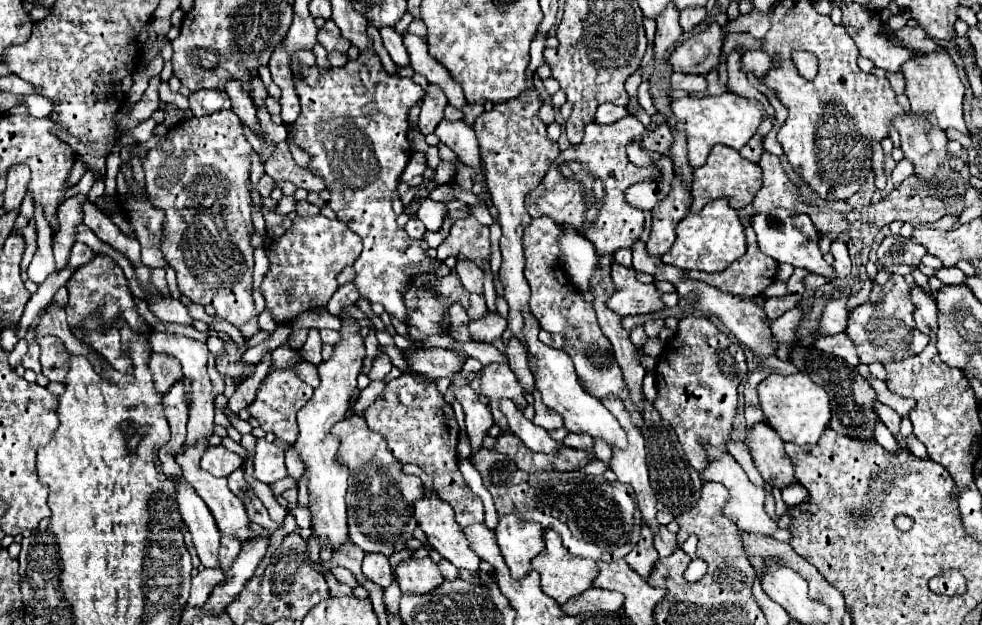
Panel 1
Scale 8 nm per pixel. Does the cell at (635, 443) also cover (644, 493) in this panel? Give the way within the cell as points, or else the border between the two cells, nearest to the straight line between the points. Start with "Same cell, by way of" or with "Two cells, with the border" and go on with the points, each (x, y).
Same cell, by way of (629, 466)

